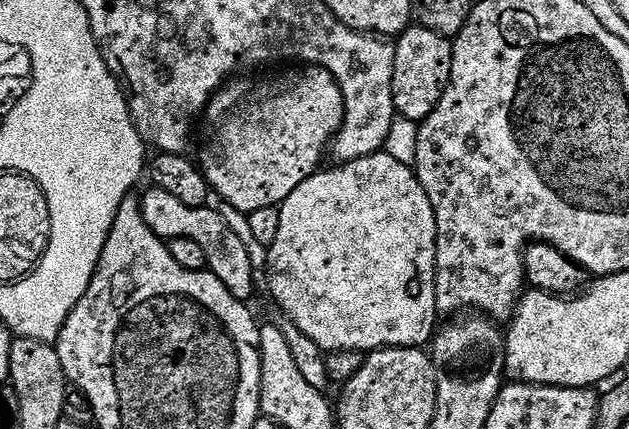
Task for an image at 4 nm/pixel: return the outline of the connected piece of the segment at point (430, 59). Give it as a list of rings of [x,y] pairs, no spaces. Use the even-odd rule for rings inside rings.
[[[408,27],[400,34],[394,45],[394,74],[392,75],[394,112],[397,116],[407,117],[421,123],[426,120],[428,115],[432,115],[432,111],[436,111],[436,103],[440,103],[452,75],[453,50],[451,38],[436,35],[436,31]]]

